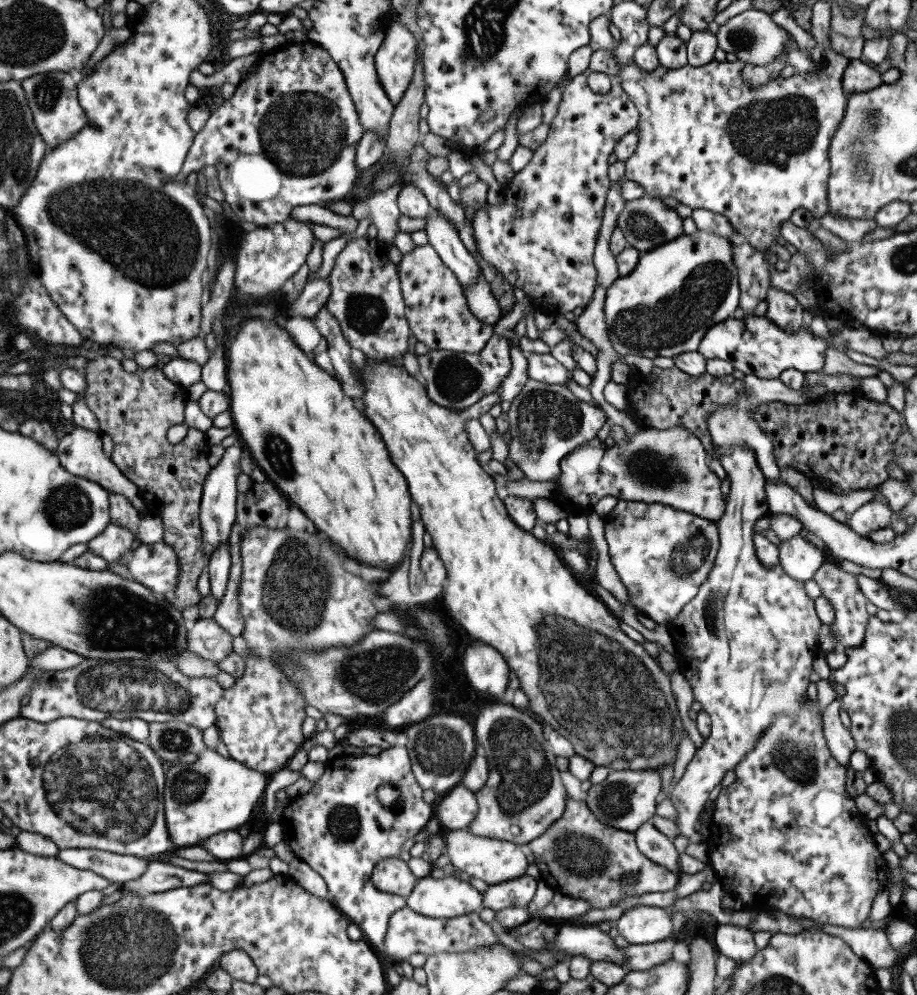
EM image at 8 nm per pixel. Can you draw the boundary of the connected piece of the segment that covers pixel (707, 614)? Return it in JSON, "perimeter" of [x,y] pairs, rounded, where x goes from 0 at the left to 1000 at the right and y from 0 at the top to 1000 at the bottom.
{"perimeter":[[[809,448],[786,449],[784,454],[786,454],[784,455],[784,463],[791,473],[795,486],[790,516],[781,526],[784,542],[783,554],[781,555],[779,567],[773,572],[769,583],[762,588],[759,598],[737,617],[737,621],[728,626],[730,629],[737,630],[737,634],[740,637],[736,640],[736,644],[738,646],[738,653],[740,654],[738,656],[738,661],[742,675],[751,686],[751,690],[754,690],[756,705],[764,709],[764,713],[774,723],[774,738],[767,743],[764,751],[759,752],[755,764],[749,768],[747,776],[745,776],[743,782],[733,790],[734,793],[728,801],[738,815],[736,828],[740,834],[740,838],[747,840],[750,844],[756,844],[758,841],[759,829],[761,828],[764,815],[767,815],[770,805],[772,804],[771,799],[773,796],[778,794],[779,790],[782,790],[782,788],[785,787],[791,776],[800,775],[802,771],[804,771],[804,767],[806,767],[806,765],[808,765],[817,755],[823,753],[828,741],[839,733],[843,721],[850,719],[850,717],[852,717],[852,719],[858,719],[860,723],[867,723],[867,721],[869,721],[869,714],[874,711],[874,707],[876,707],[876,703],[878,703],[880,689],[882,689],[882,677],[884,677],[885,674],[887,662],[895,655],[895,651],[892,647],[891,636],[896,630],[896,625],[893,623],[893,620],[889,615],[888,603],[880,600],[880,597],[878,597],[876,585],[871,585],[866,581],[858,579],[848,567],[834,571],[826,563],[820,546],[820,531],[823,525],[826,525],[826,522],[839,518],[839,513],[836,502],[834,501],[834,494],[832,494],[832,487],[834,487],[835,482],[824,467],[822,456],[816,450],[810,450]]]}

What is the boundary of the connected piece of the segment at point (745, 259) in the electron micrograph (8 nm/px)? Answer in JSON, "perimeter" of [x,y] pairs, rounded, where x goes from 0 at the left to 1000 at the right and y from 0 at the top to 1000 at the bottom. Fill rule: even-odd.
{"perimeter":[[[810,244],[807,247],[797,247],[797,263],[804,271],[805,309],[812,317],[821,317],[823,308],[835,299],[839,290],[839,271],[834,256],[821,247]]]}

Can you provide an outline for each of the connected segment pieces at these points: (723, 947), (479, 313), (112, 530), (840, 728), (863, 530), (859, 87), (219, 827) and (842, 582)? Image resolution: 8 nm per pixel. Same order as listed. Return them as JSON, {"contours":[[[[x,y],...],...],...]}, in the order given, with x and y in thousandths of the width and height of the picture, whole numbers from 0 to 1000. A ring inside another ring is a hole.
{"contours":[[[[784,929],[778,945],[783,959],[797,963],[802,968],[816,966],[826,956],[820,937],[815,932]]],[[[522,272],[520,281],[511,289],[504,289],[504,293],[511,314],[522,324],[538,329],[545,321],[545,310],[542,301],[533,291],[533,285],[527,281],[525,272]]],[[[120,525],[110,537],[94,545],[94,553],[110,559],[116,565],[135,566],[144,553],[145,544],[140,531]]],[[[912,707],[903,709],[897,713],[896,728],[897,742],[900,743],[902,753],[906,761],[919,769],[925,769],[926,761],[931,756],[931,744],[921,734],[918,721],[915,719],[916,710]]],[[[949,503],[925,518],[921,526],[932,537],[943,541],[949,535],[967,530],[972,523],[973,514],[965,505]]],[[[928,59],[917,75],[917,88],[925,95],[950,90],[963,84],[955,66],[939,59]]],[[[226,752],[208,768],[189,767],[179,776],[177,810],[182,839],[189,852],[210,850],[243,834],[258,834],[273,824],[274,814],[287,798],[293,778],[269,773],[252,762],[242,762]]],[[[901,563],[889,574],[885,583],[888,583],[894,591],[894,599],[902,601],[908,608],[908,613],[911,613],[908,625],[903,627],[903,632],[913,645],[912,652],[919,652],[924,649],[930,650],[939,647],[948,619],[943,614],[944,601],[935,589],[931,578],[920,575],[916,572],[915,568]]]]}

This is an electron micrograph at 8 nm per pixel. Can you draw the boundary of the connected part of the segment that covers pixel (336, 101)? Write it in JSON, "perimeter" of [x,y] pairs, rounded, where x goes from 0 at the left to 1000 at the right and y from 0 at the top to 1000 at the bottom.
{"perimeter":[[[334,38],[328,43],[311,44],[304,50],[286,54],[282,57],[280,68],[265,82],[256,85],[255,92],[249,101],[241,105],[226,118],[221,129],[212,134],[212,138],[201,159],[196,173],[204,177],[207,173],[217,172],[220,167],[232,166],[239,189],[243,192],[244,202],[248,203],[252,213],[263,223],[274,224],[280,228],[296,227],[298,224],[309,224],[316,220],[316,213],[324,207],[350,205],[354,202],[369,202],[374,200],[386,188],[386,183],[395,173],[388,166],[388,145],[395,138],[396,128],[393,126],[384,98],[366,62],[354,49]]]}

